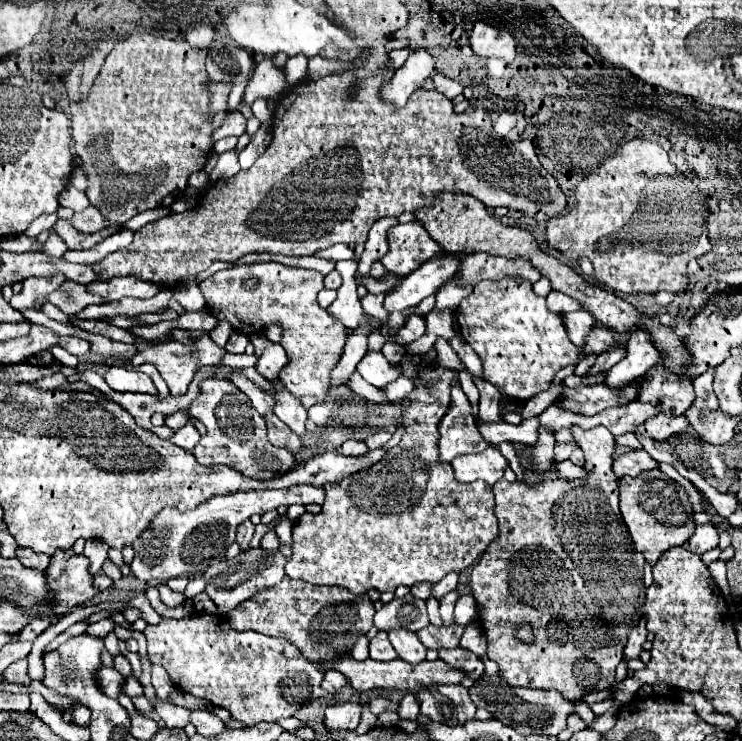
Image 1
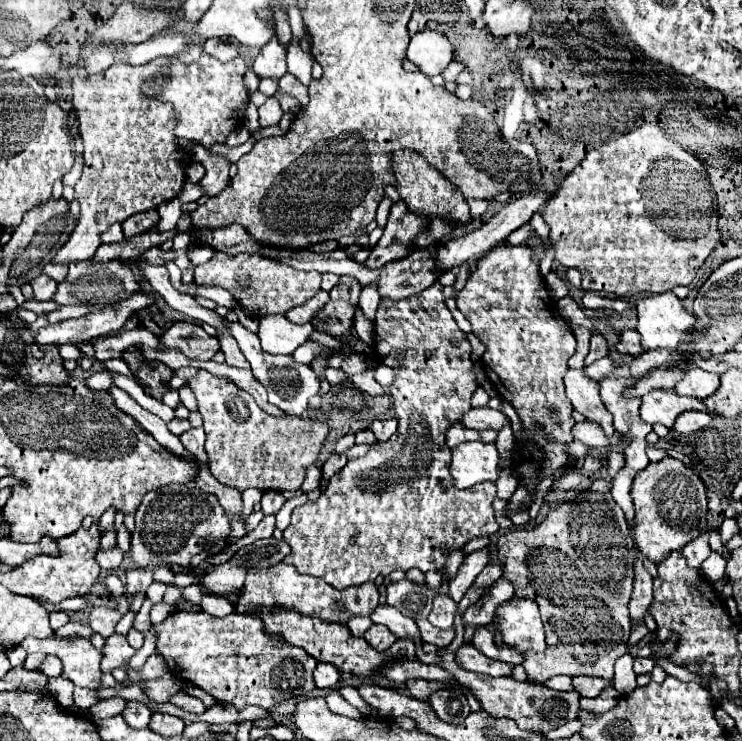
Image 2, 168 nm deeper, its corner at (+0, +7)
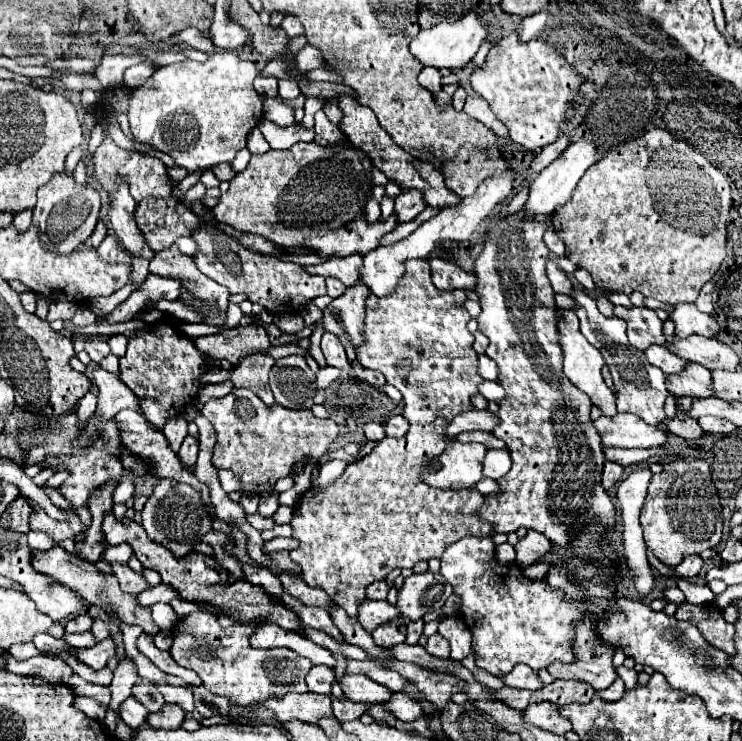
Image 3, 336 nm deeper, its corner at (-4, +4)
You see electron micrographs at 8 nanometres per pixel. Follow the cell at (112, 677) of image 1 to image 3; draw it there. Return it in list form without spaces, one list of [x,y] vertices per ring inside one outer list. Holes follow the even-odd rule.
[[[37,634],[35,638],[33,638],[33,644],[39,648],[39,650],[51,650],[51,652],[65,652],[65,654],[71,654],[67,648],[69,648],[69,644],[67,642],[63,642],[63,640],[59,640],[59,638],[53,638],[53,636],[49,636],[49,634]]]

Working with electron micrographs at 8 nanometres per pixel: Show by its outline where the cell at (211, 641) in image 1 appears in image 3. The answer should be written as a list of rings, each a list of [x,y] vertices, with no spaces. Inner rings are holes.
[[[193,612],[175,624],[171,656],[179,666],[195,670],[207,690],[217,696],[225,696],[237,706],[249,706],[273,696],[281,698],[287,692],[307,692],[305,676],[313,664],[287,648],[257,650],[249,644],[251,634],[253,626],[249,624],[223,628],[215,616],[207,612]]]

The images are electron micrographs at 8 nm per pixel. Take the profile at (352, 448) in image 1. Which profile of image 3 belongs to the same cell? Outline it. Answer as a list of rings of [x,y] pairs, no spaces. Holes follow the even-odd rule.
[[[369,422],[369,424],[365,426],[365,436],[367,436],[367,440],[379,442],[379,440],[383,440],[387,434],[385,434],[385,430],[383,430],[383,426],[381,426],[379,422]]]

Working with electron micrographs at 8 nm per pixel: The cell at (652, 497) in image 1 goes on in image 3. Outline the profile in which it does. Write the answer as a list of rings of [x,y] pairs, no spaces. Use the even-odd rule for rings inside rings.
[[[679,458],[665,464],[661,474],[653,474],[641,512],[641,524],[647,546],[671,568],[689,554],[701,554],[703,550],[715,548],[721,542],[723,520],[709,464],[701,458]]]

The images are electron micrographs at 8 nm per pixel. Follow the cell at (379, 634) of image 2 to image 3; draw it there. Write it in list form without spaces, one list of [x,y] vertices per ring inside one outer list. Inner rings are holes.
[[[401,616],[391,620],[391,622],[385,622],[383,626],[377,626],[371,632],[371,636],[375,638],[375,644],[387,646],[387,648],[405,642],[405,634],[407,634],[407,626],[405,626],[405,620]]]

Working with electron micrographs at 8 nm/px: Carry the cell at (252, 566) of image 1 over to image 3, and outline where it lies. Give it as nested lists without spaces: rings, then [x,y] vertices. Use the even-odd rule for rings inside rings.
[[[275,538],[263,546],[263,552],[271,554],[271,552],[279,552],[279,550],[295,550],[297,546],[299,546],[299,542],[295,538]]]

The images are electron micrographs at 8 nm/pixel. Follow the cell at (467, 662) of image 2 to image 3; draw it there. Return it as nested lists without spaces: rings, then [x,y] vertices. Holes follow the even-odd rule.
[[[523,664],[515,666],[513,672],[503,678],[503,682],[505,682],[507,686],[525,688],[525,690],[541,690],[541,688],[545,686],[545,684],[541,682],[539,674],[537,674],[535,670],[531,670],[529,666],[523,666]]]

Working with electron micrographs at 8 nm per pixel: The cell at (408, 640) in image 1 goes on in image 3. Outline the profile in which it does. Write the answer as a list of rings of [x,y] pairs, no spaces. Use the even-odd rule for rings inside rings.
[[[365,598],[365,600],[361,602],[361,606],[359,606],[357,620],[361,622],[361,626],[363,626],[367,632],[373,632],[379,624],[393,620],[397,614],[399,614],[397,608],[391,606],[391,604],[387,604],[387,600],[385,600],[385,602],[377,602],[377,600]]]

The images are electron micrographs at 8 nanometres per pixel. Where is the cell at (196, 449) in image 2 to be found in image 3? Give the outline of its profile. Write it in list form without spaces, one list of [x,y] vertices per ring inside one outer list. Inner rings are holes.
[[[219,469],[218,478],[223,490],[229,494],[229,492],[241,492],[239,490],[239,480],[235,478],[230,470]]]

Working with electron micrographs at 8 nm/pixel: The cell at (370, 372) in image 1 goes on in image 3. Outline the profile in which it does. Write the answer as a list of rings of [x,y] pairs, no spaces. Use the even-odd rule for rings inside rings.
[[[329,332],[323,334],[321,350],[323,350],[325,360],[327,360],[329,366],[335,366],[335,368],[339,368],[339,370],[343,370],[343,372],[349,372],[349,370],[351,370],[349,360],[347,360],[347,356],[345,356],[345,348],[343,348],[343,344],[339,342],[339,338],[335,338],[333,334],[329,334]]]

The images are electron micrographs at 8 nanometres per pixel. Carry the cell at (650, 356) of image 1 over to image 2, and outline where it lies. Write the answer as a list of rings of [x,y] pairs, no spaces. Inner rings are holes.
[[[673,293],[653,295],[645,297],[637,303],[637,327],[635,331],[641,335],[643,349],[655,347],[655,349],[677,349],[683,341],[683,335],[695,325],[695,317],[687,313],[681,305],[681,301]]]

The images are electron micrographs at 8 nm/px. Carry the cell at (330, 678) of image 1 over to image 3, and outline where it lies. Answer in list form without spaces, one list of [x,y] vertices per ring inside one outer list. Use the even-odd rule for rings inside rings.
[[[313,666],[305,678],[307,688],[317,694],[329,694],[333,680],[335,680],[335,672],[327,666]]]

